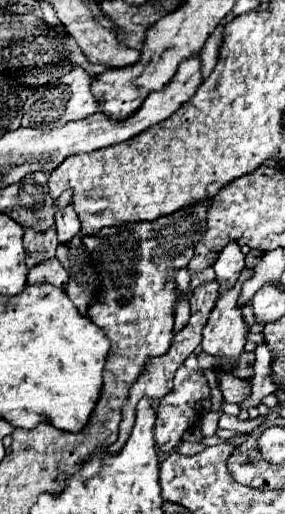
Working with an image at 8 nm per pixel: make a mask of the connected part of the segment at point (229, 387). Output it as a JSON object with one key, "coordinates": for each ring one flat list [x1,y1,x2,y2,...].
{"coordinates":[[230,373,218,375,218,387,228,403,242,403,250,395,250,381,238,379]]}

